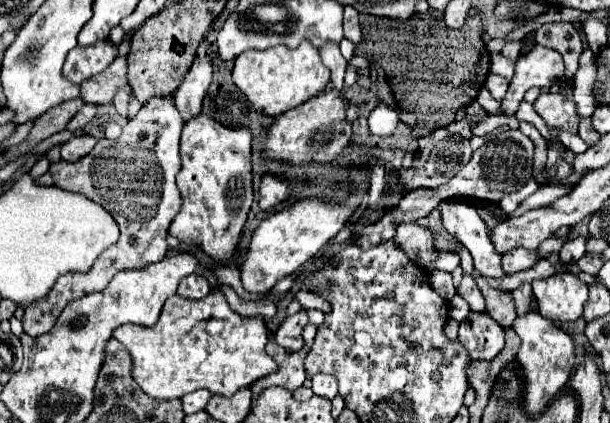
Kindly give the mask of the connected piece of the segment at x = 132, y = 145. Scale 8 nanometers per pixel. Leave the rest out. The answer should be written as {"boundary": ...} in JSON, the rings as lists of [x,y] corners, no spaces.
{"boundary":[[[155,97],[139,109],[137,117],[129,119],[123,125],[123,131],[115,141],[101,139],[83,159],[75,163],[57,161],[49,167],[55,187],[81,193],[105,207],[117,221],[121,235],[117,243],[113,243],[113,247],[105,249],[99,255],[97,263],[93,263],[87,273],[61,275],[61,279],[57,279],[57,285],[53,285],[53,291],[49,291],[49,297],[41,299],[41,303],[33,303],[33,307],[25,307],[25,315],[21,321],[23,331],[29,337],[51,331],[67,303],[93,291],[103,291],[113,275],[117,275],[119,271],[141,269],[147,267],[147,263],[157,263],[167,255],[169,247],[165,239],[169,233],[169,225],[181,209],[181,195],[175,183],[175,177],[181,169],[181,129],[183,119],[173,103],[173,97]]]}

